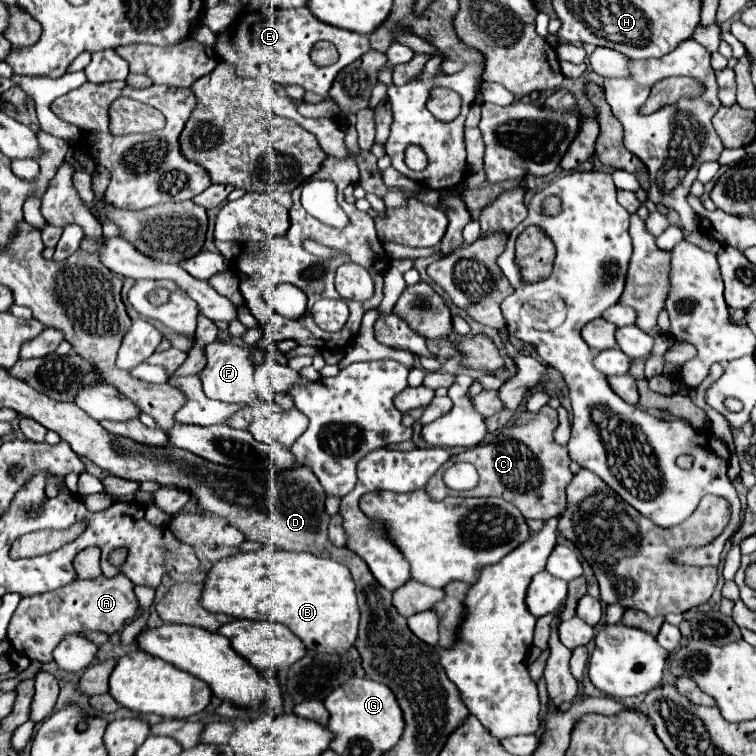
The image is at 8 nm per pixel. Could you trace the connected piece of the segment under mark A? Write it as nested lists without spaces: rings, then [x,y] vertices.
[[[78,578],[54,592],[22,598],[8,624],[8,640],[20,656],[44,664],[52,660],[52,650],[64,636],[84,630],[96,630],[112,636],[134,620],[138,608],[140,604],[134,596],[134,584],[130,584],[128,578]]]

